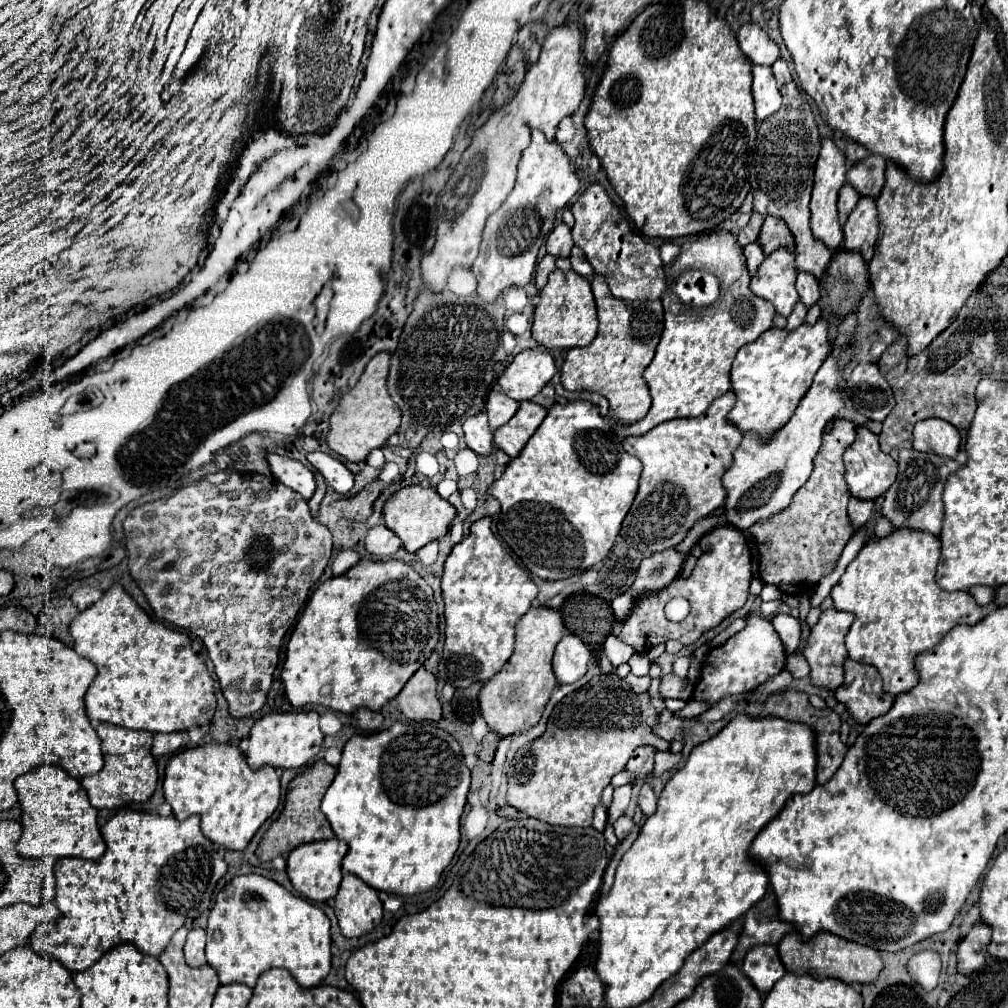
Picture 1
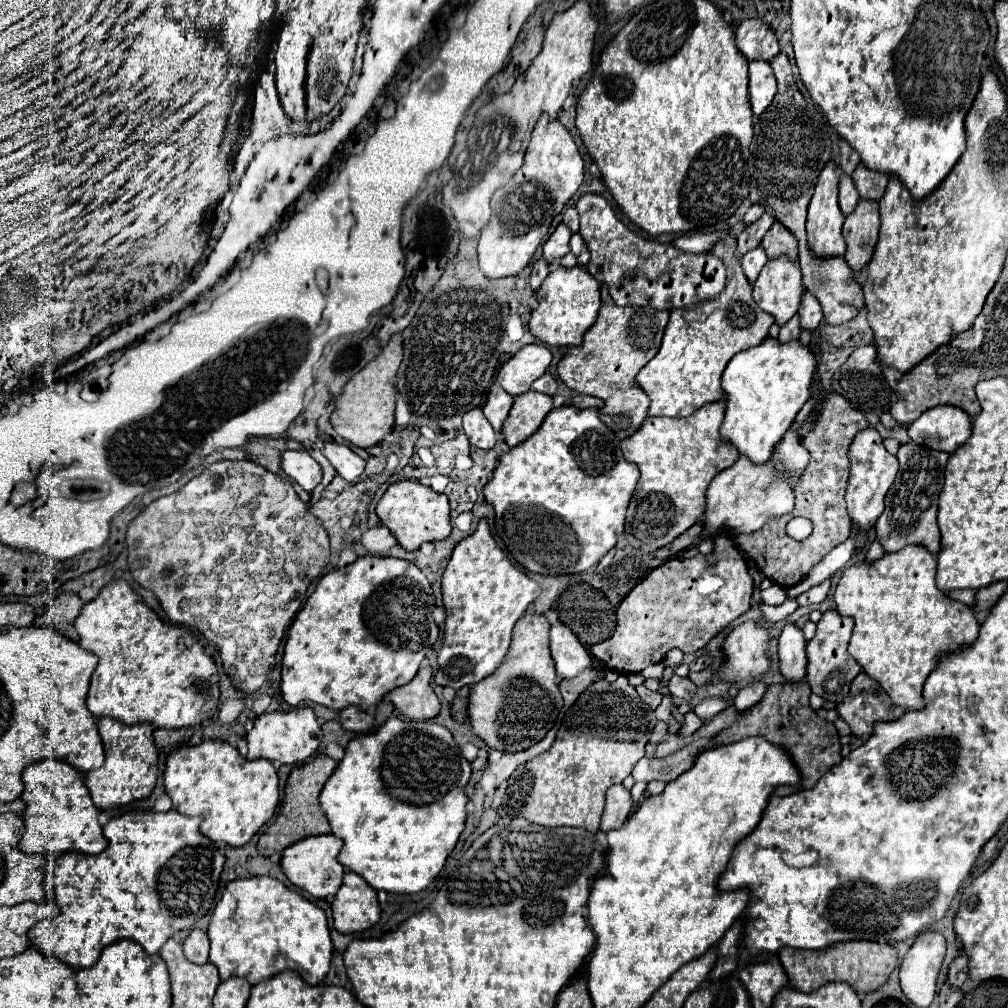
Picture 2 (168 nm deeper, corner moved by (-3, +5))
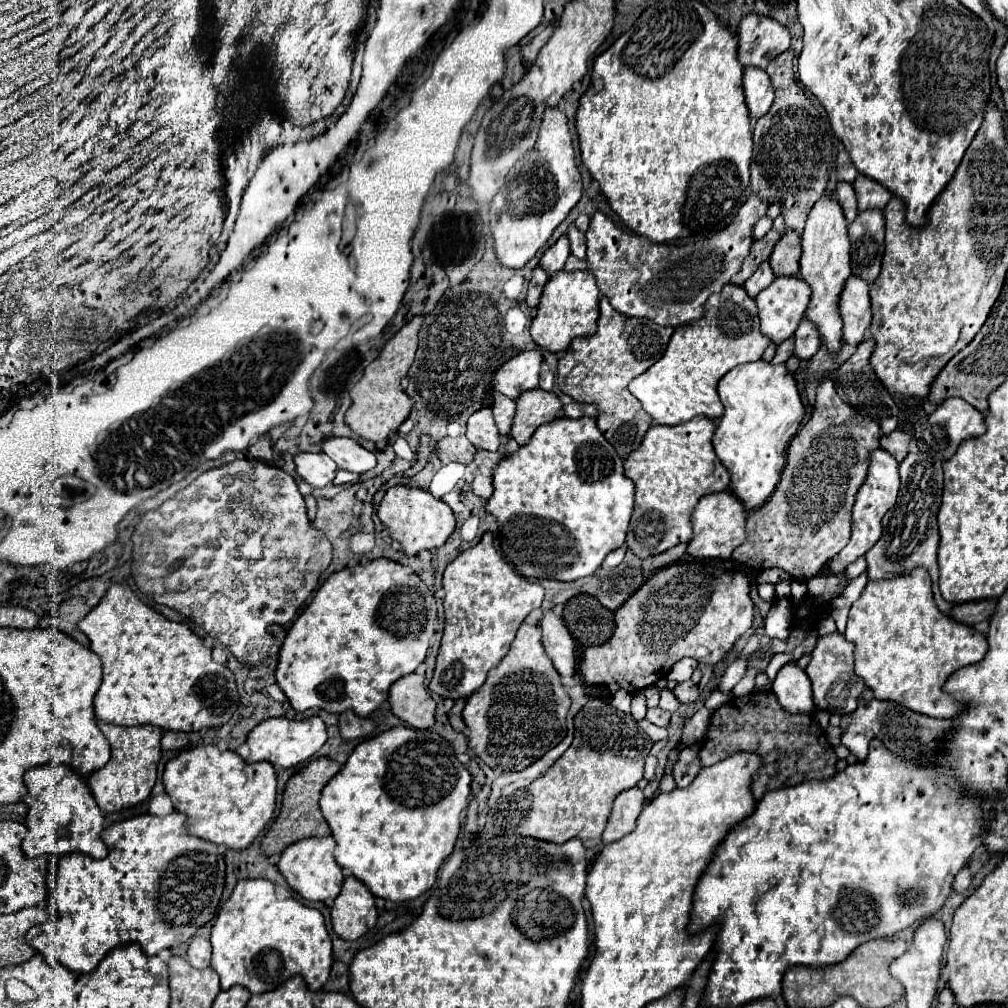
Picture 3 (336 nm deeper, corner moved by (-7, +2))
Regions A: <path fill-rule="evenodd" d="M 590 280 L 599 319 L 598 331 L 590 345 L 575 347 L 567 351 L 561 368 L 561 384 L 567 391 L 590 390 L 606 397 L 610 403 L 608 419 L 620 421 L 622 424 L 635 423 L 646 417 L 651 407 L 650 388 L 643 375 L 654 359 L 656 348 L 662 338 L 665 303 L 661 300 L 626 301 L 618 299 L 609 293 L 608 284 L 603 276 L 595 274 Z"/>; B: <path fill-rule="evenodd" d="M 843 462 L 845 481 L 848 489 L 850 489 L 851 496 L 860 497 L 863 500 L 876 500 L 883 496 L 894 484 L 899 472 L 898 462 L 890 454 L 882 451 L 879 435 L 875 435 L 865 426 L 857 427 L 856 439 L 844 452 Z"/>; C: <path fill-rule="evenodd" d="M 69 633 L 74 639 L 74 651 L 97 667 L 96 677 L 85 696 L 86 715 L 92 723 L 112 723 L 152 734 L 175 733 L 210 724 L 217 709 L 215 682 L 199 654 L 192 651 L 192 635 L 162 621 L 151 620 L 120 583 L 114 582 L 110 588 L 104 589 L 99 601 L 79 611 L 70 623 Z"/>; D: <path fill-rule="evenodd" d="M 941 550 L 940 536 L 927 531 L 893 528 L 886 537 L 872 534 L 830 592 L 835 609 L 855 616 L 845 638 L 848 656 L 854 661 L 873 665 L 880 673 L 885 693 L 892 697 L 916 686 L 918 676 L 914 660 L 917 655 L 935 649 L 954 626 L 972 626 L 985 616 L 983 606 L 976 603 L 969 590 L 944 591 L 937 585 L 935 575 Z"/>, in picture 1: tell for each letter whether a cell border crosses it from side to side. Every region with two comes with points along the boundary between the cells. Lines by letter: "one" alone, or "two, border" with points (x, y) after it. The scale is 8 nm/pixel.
A: one
B: one
C: one
D: one

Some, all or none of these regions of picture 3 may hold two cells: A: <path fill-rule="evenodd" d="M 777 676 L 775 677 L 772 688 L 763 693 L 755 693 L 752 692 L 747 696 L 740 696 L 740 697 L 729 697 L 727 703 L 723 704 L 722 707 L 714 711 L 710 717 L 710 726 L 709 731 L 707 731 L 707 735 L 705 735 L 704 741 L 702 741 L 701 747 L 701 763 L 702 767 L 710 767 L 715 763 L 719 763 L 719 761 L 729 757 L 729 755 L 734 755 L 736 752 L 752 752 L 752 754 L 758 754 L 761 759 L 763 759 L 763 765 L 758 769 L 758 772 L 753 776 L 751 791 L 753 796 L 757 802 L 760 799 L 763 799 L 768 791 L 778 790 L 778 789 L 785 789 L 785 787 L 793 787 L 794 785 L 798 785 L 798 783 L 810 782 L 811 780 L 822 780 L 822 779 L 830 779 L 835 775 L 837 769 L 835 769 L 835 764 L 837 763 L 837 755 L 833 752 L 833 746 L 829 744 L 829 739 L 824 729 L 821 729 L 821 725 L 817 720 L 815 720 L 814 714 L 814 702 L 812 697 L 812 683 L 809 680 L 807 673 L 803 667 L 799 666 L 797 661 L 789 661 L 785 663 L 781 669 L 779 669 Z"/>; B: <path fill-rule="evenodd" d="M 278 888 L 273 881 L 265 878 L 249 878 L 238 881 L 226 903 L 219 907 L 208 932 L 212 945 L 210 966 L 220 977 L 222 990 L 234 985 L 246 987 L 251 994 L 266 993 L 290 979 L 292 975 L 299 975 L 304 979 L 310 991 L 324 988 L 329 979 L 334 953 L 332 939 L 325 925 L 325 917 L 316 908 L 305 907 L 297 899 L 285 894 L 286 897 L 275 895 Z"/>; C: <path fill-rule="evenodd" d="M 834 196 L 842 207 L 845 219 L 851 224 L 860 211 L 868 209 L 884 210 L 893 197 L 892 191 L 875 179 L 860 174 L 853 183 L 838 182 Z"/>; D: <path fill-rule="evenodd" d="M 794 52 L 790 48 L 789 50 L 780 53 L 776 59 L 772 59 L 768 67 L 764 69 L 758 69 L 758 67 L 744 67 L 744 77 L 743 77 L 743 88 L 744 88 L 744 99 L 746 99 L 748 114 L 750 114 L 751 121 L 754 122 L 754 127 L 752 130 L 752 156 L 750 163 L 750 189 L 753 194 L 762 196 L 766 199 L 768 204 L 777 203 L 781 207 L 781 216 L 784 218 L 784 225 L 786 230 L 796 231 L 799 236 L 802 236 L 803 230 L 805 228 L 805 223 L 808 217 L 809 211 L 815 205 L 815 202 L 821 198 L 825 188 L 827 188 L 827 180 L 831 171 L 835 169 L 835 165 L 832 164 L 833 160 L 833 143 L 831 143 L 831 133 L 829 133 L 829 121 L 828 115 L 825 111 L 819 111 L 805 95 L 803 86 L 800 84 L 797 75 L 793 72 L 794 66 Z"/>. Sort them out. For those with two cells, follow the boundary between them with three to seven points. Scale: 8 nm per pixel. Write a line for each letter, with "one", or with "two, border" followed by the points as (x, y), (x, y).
A: two, border (770, 689), (784, 709), (790, 712), (799, 711), (811, 714)
B: one
C: two, border (852, 183), (856, 197), (859, 211)
D: two, border (765, 70), (771, 82), (773, 100), (770, 104), (770, 109), (754, 122)

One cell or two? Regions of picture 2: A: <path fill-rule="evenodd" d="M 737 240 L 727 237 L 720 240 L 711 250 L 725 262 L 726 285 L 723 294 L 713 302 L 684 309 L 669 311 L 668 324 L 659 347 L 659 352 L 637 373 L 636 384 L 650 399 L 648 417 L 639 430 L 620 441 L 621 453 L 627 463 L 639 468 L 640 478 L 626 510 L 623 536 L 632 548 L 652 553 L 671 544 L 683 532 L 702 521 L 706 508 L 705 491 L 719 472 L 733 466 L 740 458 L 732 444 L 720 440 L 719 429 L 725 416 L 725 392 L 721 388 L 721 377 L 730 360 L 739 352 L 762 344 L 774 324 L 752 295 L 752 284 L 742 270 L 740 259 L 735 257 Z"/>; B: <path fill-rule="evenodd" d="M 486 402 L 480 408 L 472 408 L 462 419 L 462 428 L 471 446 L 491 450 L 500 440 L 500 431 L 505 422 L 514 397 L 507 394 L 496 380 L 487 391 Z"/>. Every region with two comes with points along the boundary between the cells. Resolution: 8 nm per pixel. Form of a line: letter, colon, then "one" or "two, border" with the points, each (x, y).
A: two, border (723, 401), (711, 401), (701, 405), (685, 416), (648, 417)
B: two, border (482, 407), (484, 416), (492, 428), (499, 434)

